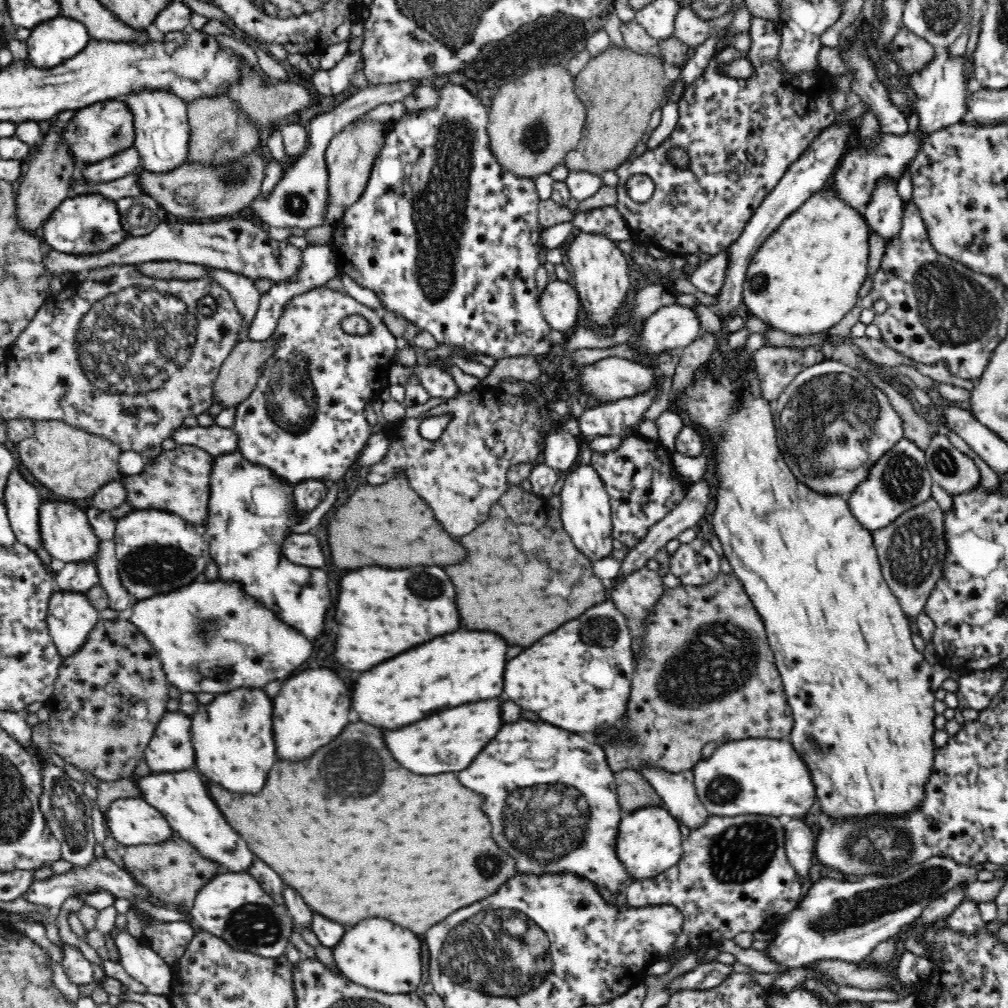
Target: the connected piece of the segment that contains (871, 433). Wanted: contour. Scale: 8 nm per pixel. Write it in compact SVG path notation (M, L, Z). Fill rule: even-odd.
M826 359L800 372L772 406L777 443L788 469L810 490L826 496L840 496L848 500L850 494L866 480L870 468L904 438L902 419L888 396L860 369L838 360Z

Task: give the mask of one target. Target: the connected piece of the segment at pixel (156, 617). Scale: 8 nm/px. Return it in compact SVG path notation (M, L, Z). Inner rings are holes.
M196 580L184 588L135 600L128 619L148 639L169 685L183 692L209 692L219 695L240 687L262 689L268 682L290 676L312 654L312 642L306 635L284 623L276 611L257 602L252 595L244 593L236 581L206 582Z

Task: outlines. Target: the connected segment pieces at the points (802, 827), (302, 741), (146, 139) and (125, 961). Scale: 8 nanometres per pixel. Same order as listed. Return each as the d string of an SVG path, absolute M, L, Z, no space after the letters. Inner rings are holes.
M792 818L785 828L785 850L789 865L802 880L808 876L815 856L815 838L812 830L801 820Z
M328 668L304 670L298 676L292 676L284 682L282 690L273 700L276 752L286 760L302 760L312 756L312 752L332 742L348 724L350 692L342 678Z
M140 89L127 94L123 100L134 118L134 146L140 153L141 168L163 173L184 163L188 152L190 127L186 102L168 89Z
M128 931L119 932L115 941L121 955L120 963L128 976L144 984L150 994L169 996L175 969Z

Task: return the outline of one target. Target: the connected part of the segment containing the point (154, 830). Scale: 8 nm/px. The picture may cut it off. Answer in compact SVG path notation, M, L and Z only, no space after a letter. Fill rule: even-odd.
M143 798L114 800L106 819L112 837L126 847L160 845L177 836L161 812Z

